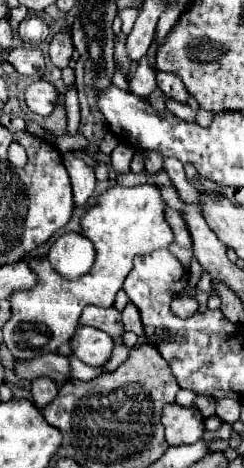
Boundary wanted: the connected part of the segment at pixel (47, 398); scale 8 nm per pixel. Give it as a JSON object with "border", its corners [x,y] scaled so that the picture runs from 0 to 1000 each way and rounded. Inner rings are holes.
{"border":[[[168,806],[168,810],[135,814],[127,857],[143,861],[152,874],[176,874],[193,861],[209,861],[209,853],[225,853],[225,844],[234,844],[234,823],[209,810]]]}

